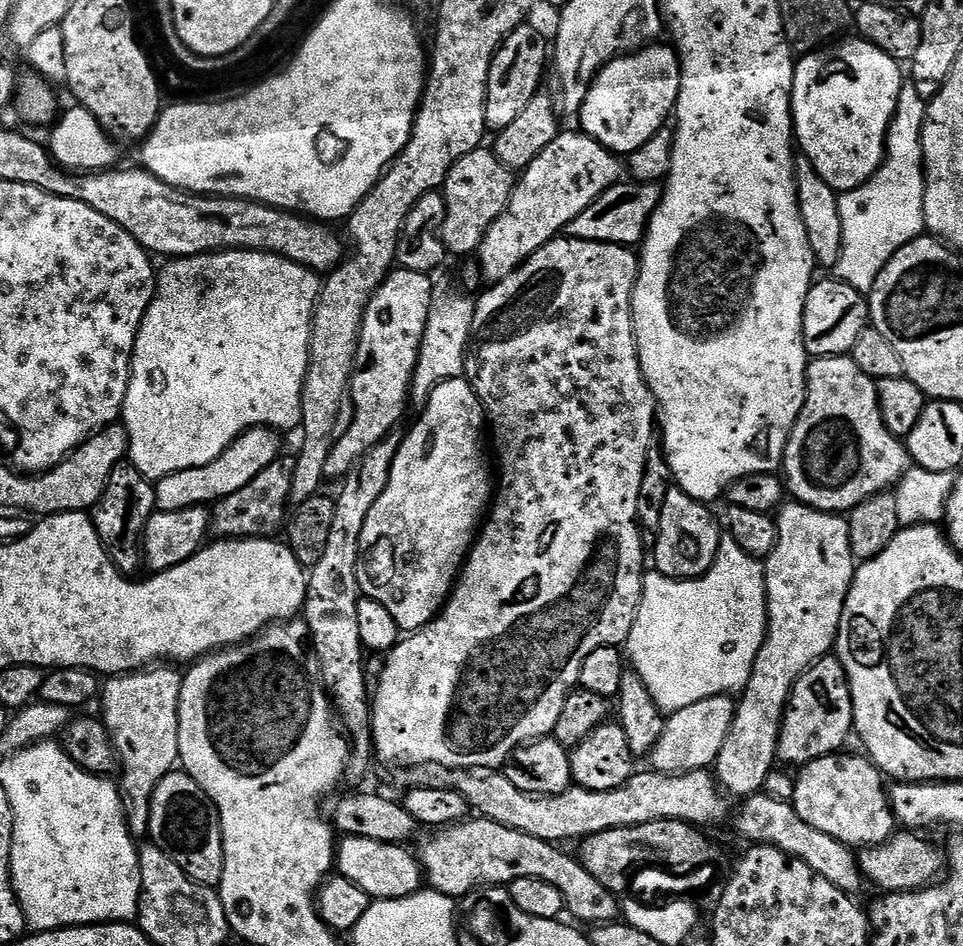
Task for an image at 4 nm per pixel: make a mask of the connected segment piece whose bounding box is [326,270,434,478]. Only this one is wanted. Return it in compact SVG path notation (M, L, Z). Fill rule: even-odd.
M393 271L384 279L384 285L374 294L370 306L364 315L360 331L360 345L356 355L356 369L352 372L352 390L350 393L350 419L346 434L330 450L330 462L326 462L326 477L343 478L349 470L362 459L369 450L386 437L393 435L396 423L404 416L404 407L410 404L412 377L419 362L420 344L427 326L427 316L432 311L431 275L422 272Z

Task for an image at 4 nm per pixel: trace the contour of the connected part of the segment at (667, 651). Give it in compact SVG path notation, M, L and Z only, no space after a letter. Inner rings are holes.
M724 534L712 569L705 576L695 580L672 580L655 570L645 575L638 614L628 635L626 660L631 671L646 682L646 690L650 690L650 698L654 698L661 712L671 714L706 698L743 692L766 633L768 595L764 565L757 557L746 554L732 536Z

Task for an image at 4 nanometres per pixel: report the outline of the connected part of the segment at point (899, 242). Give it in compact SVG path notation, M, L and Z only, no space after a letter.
M905 82L902 94L898 94L898 106L888 127L888 142L884 150L884 161L880 169L862 186L840 196L842 214L842 254L838 258L834 272L844 283L854 286L862 293L872 291L878 274L906 246L906 242L916 240L925 231L924 226L924 155L922 154L922 129L924 129L924 110L926 101L918 94L915 84Z

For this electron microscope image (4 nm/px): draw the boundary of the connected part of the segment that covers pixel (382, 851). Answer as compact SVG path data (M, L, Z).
M346 836L339 841L336 850L335 871L350 878L354 886L362 886L373 900L397 900L413 896L422 888L422 869L419 859L408 853L407 847L386 842L374 842L370 838Z

